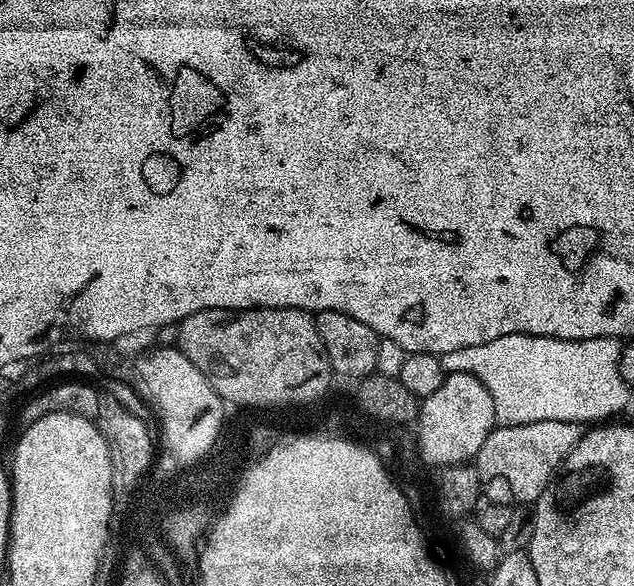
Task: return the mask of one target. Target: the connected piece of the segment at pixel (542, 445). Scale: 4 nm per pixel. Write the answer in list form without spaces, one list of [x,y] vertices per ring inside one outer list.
[[[536,421],[511,427],[495,426],[488,441],[480,445],[476,466],[483,480],[503,479],[506,487],[522,503],[533,505],[548,489],[562,463],[584,434],[583,424],[568,421]]]

